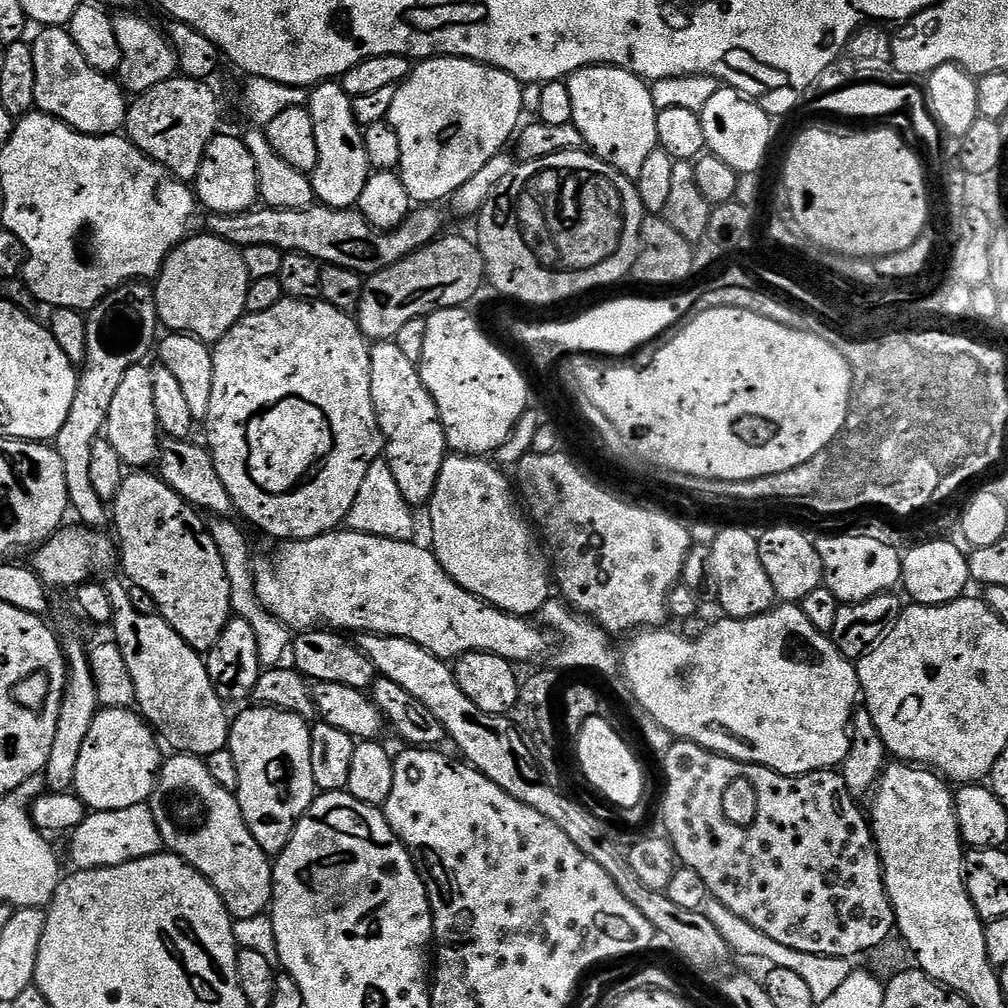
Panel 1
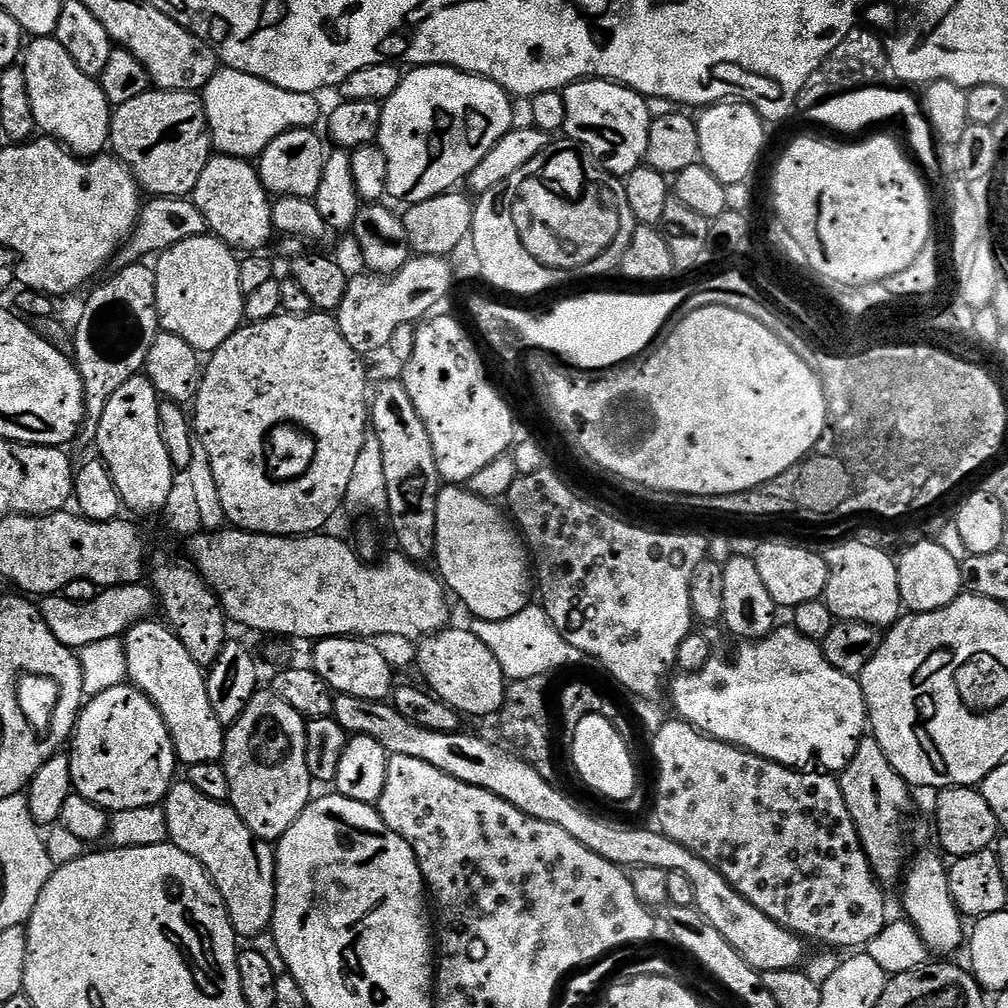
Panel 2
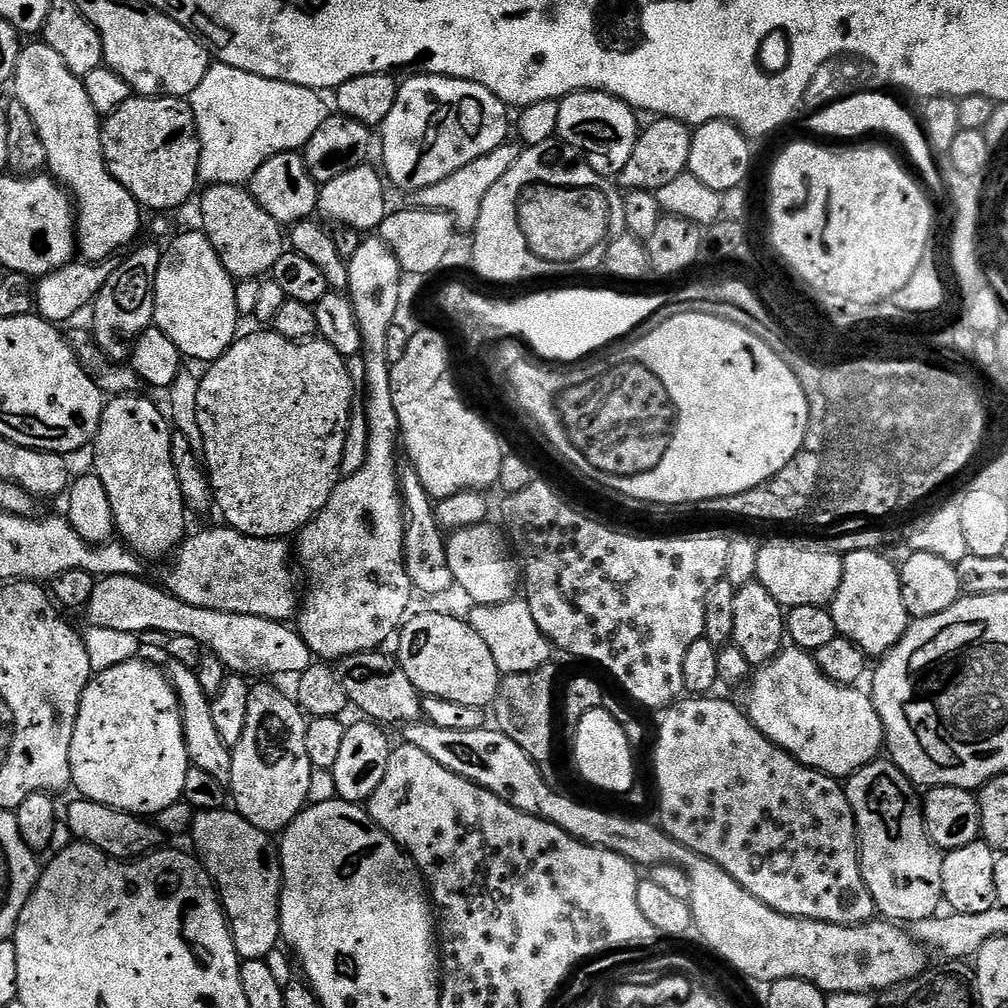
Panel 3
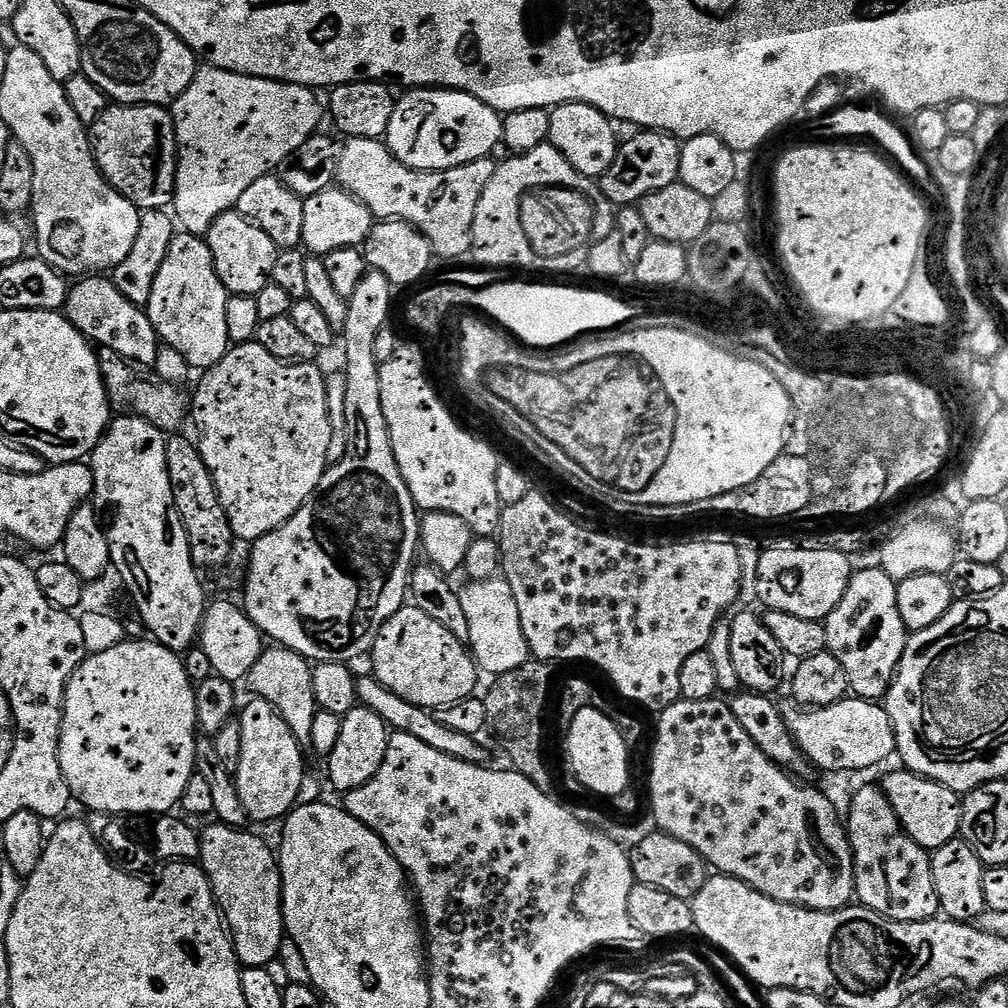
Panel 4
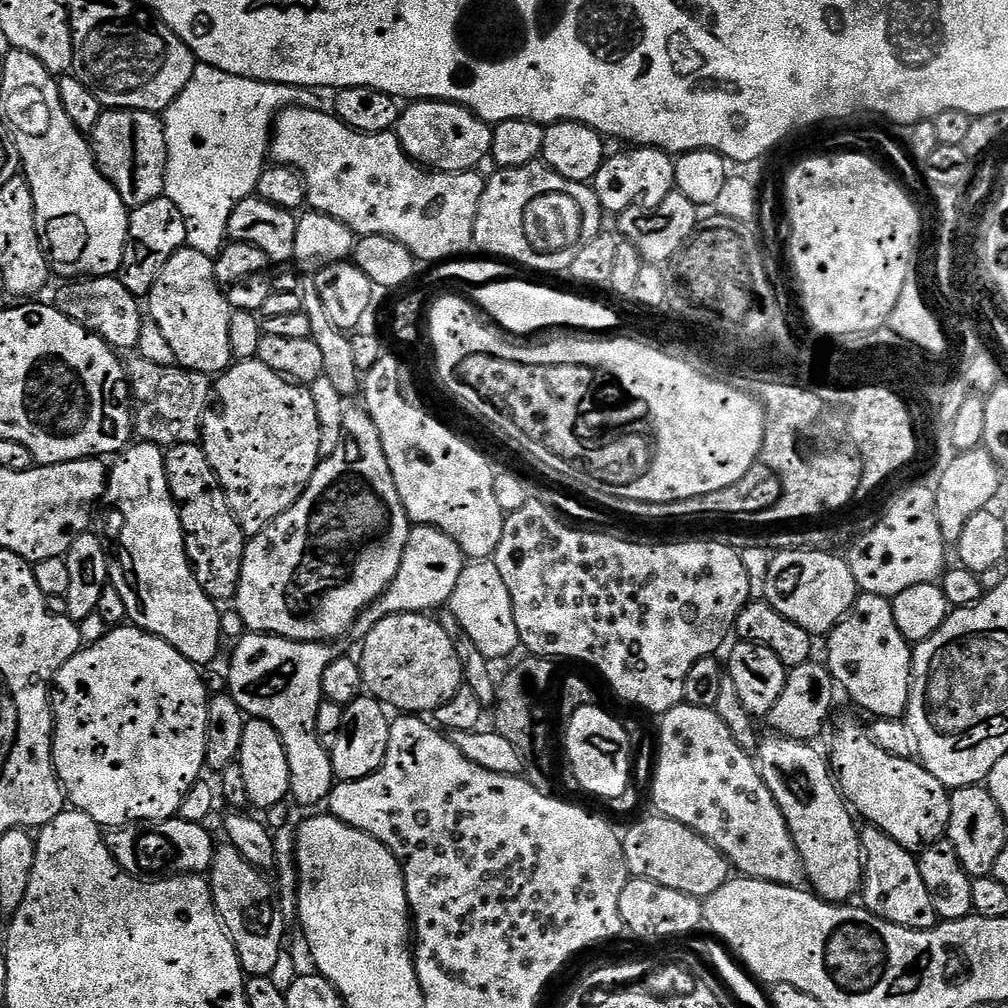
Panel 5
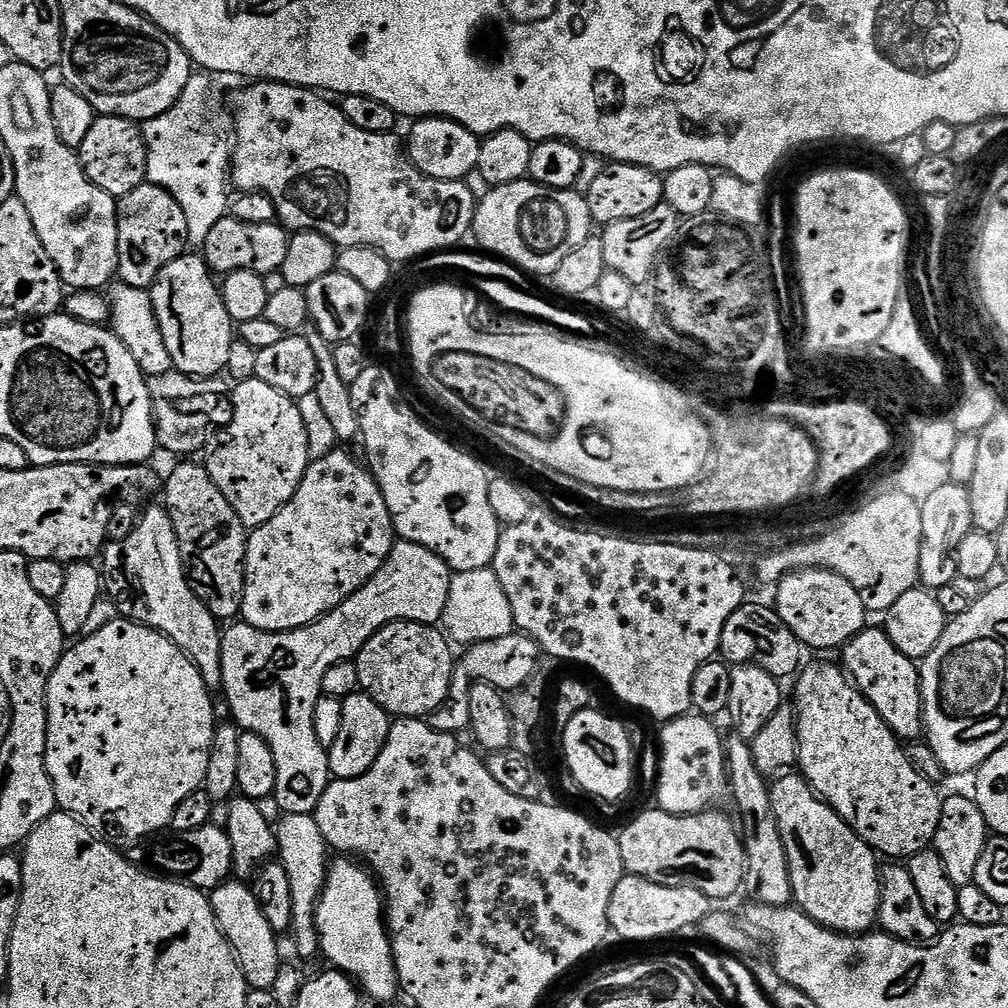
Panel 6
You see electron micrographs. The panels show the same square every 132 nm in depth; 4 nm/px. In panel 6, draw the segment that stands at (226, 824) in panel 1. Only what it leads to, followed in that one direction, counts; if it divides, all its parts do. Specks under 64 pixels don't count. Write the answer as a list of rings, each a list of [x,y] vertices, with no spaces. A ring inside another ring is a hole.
[[[229,878],[218,887],[211,889],[210,899],[216,912],[216,921],[232,947],[236,961],[240,963],[242,974],[246,978],[249,989],[266,988],[272,990],[277,981],[282,963],[278,934],[270,926],[264,913],[261,897],[243,880]]]

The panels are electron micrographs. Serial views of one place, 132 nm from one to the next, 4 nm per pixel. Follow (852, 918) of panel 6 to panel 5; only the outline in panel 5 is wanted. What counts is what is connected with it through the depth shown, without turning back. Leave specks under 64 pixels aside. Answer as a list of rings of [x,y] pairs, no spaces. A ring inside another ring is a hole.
[[[768,734],[761,739],[760,746],[754,753],[754,759],[759,767],[762,782],[766,782],[766,790],[770,790],[770,794],[774,794],[774,802],[778,802],[778,810],[782,810],[782,818],[786,818],[786,824],[790,830],[790,834],[794,838],[794,844],[800,855],[802,866],[804,867],[807,883],[812,883],[812,885],[810,885],[811,891],[827,903],[843,905],[845,902],[851,901],[848,899],[850,899],[855,892],[857,895],[857,893],[861,891],[864,883],[864,850],[860,842],[861,829],[859,827],[856,828],[856,824],[858,825],[857,817],[854,815],[853,809],[850,807],[848,801],[845,800],[844,793],[840,791],[837,781],[834,779],[834,772],[830,767],[829,757],[825,755],[825,753],[823,756],[823,754],[815,748],[816,746],[817,745],[812,742],[794,740],[779,734]]]

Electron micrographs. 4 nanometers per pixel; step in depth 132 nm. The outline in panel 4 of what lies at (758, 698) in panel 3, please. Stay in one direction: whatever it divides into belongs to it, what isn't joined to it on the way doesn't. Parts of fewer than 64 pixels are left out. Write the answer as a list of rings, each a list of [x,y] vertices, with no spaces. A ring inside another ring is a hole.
[[[845,698],[825,708],[801,710],[799,707],[792,706],[792,709],[784,712],[784,720],[796,740],[796,745],[803,752],[804,759],[813,769],[821,768],[824,772],[860,772],[863,768],[872,768],[875,764],[880,764],[883,760],[897,755],[894,726],[890,722],[888,711],[880,702]]]

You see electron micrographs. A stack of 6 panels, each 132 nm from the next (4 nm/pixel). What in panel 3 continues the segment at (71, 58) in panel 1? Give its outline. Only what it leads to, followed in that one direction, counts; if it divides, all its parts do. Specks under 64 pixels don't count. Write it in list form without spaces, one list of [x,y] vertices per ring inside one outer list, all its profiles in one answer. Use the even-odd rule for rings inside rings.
[[[25,43],[20,49],[18,70],[14,74],[11,87],[16,88],[14,99],[22,102],[26,114],[30,114],[30,118],[38,130],[38,138],[42,138],[42,146],[48,159],[47,171],[57,184],[66,189],[74,201],[76,246],[79,255],[84,255],[81,257],[88,262],[99,262],[115,257],[117,255],[115,252],[119,248],[127,249],[133,243],[131,240],[139,234],[142,209],[126,190],[126,186],[122,186],[108,173],[100,141],[102,117],[96,113],[94,106],[90,106],[90,98],[86,98],[83,79],[73,74],[62,62],[62,58],[54,50],[50,50],[48,44]]]

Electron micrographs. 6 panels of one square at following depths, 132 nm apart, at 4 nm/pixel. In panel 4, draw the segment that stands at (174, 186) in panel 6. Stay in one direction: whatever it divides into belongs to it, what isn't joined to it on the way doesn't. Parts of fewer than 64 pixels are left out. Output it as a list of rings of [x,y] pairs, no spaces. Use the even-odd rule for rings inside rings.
[[[211,66],[197,67],[196,76],[190,82],[190,86],[170,106],[172,121],[176,127],[176,147],[180,153],[178,170],[176,171],[176,198],[174,201],[174,209],[176,208],[174,216],[178,221],[179,227],[183,231],[189,232],[191,236],[204,236],[210,230],[213,222],[223,212],[231,212],[235,209],[238,198],[242,198],[243,192],[253,182],[258,182],[258,178],[263,176],[273,175],[277,169],[284,165],[286,158],[290,158],[290,154],[294,154],[294,150],[298,150],[298,146],[302,146],[302,142],[306,142],[312,136],[317,135],[321,131],[320,123],[326,120],[326,108],[322,100],[319,100],[316,96],[319,95],[313,89],[301,84],[284,84],[280,80],[243,76],[242,74],[234,74],[230,70],[222,70],[221,68],[213,68]]]

